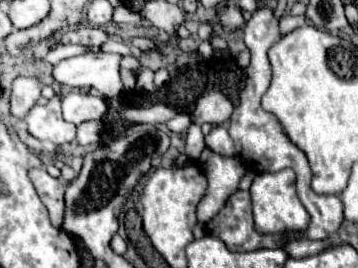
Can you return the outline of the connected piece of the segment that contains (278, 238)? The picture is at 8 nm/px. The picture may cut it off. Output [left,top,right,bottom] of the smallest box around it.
[205,191,299,251]

